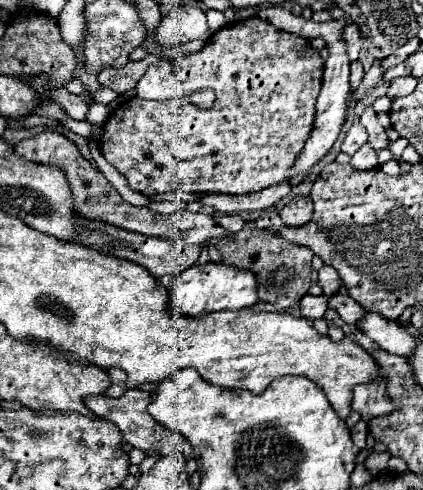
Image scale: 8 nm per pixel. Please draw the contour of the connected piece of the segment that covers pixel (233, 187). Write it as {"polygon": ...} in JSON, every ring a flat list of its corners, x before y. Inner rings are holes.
{"polygon":[[248,18,214,32,206,46,190,58,194,62,192,90,212,90,216,96,214,104,204,110,194,106,188,96,164,102,142,98,126,100,102,126,102,136,98,140,102,156,126,176,132,190,144,196,168,190,242,196,288,180,288,170,314,128,314,106,324,72,320,52,302,36,284,32,262,18]]}

